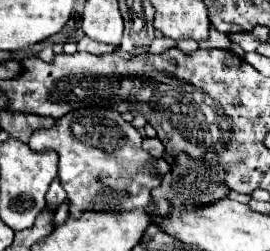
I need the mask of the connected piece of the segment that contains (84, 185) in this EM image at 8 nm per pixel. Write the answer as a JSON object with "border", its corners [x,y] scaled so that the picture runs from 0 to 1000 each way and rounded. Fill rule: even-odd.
{"border":[[[300,430],[241,454],[204,486],[181,518],[122,526],[107,558],[107,590],[122,606],[204,598],[219,614],[219,725],[248,765],[256,797],[256,861],[293,869],[307,845],[330,837],[389,837],[389,805],[374,797],[433,797],[441,829],[574,829],[574,797],[559,757],[596,733],[596,701],[611,701],[633,661],[604,629],[567,629],[530,598],[530,542],[500,518],[478,486],[448,470],[441,446],[396,430]]]}

